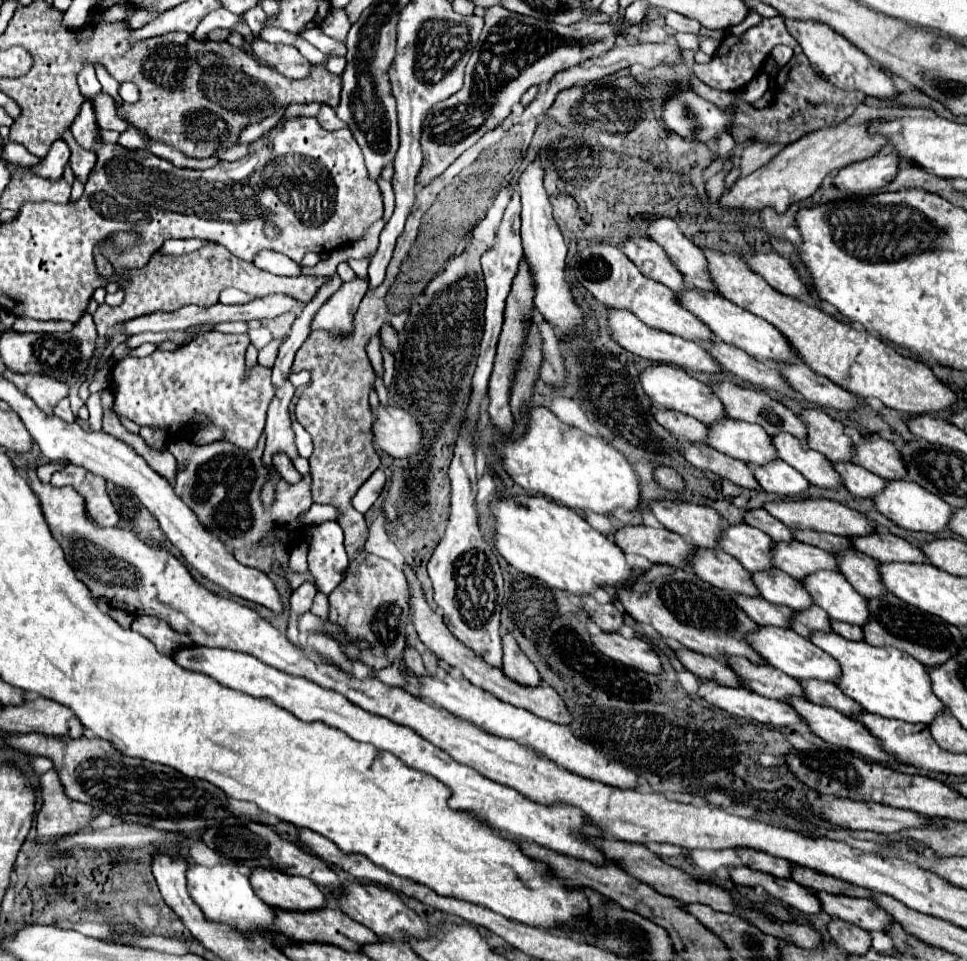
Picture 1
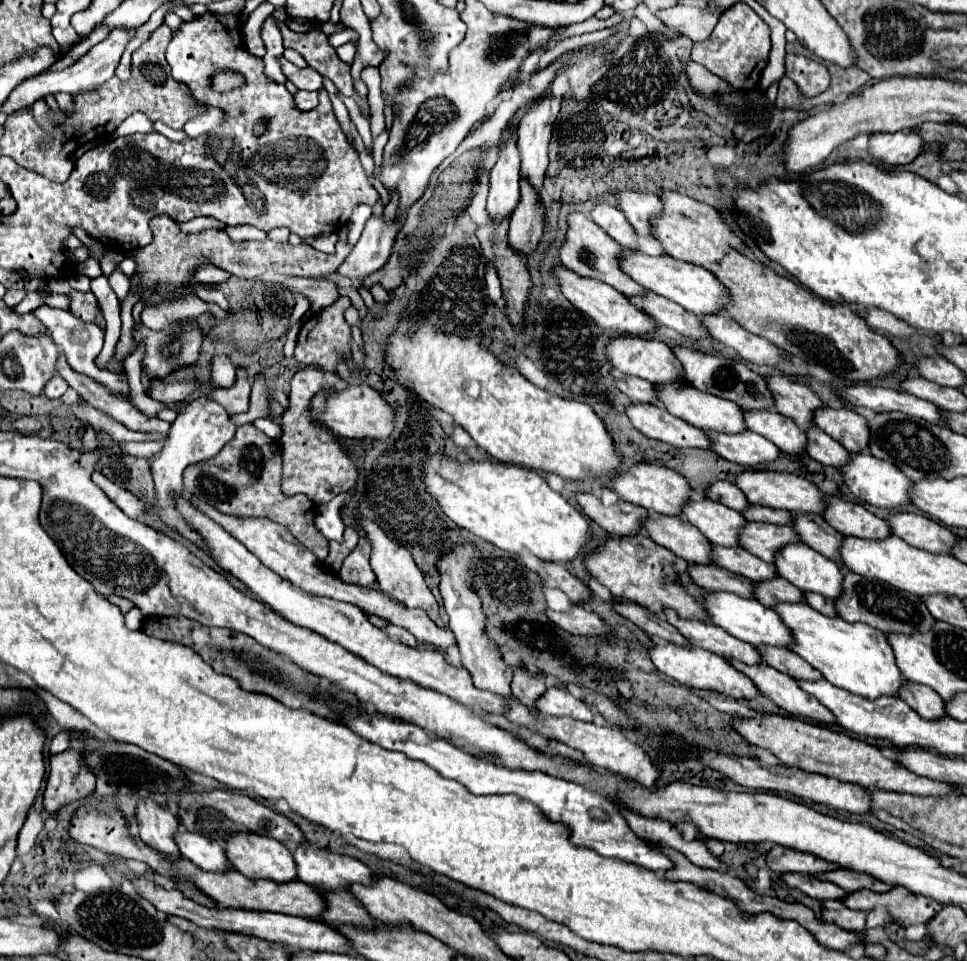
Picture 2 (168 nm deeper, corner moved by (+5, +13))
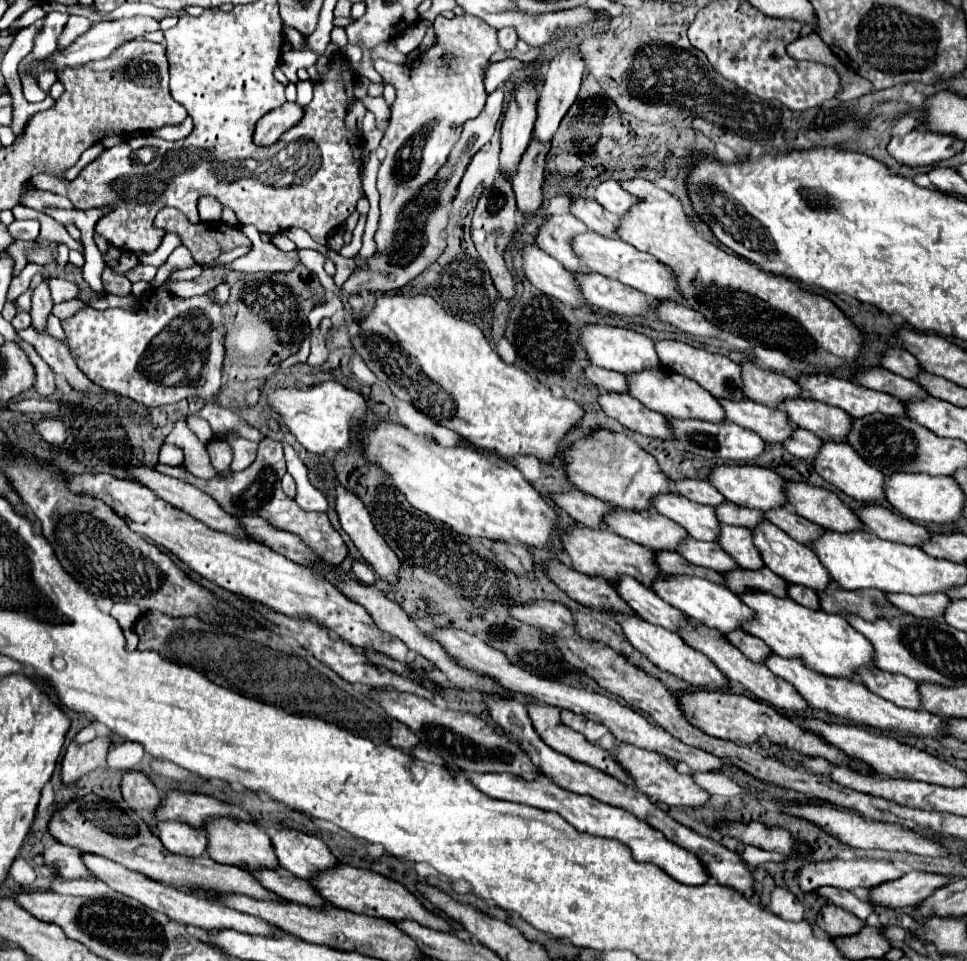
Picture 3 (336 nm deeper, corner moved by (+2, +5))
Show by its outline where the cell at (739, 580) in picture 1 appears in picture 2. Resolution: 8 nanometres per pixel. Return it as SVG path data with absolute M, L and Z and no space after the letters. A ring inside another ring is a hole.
M681 515L647 517L641 525L649 539L685 559L687 563L711 563L707 557L707 553L711 553L711 543L707 543L703 533L699 533L699 529L695 529L695 525L691 525Z

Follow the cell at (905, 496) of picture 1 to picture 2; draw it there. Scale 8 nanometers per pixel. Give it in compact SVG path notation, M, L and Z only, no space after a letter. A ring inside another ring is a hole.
M853 453L849 461L843 467L839 467L839 471L843 473L843 481L849 487L849 491L865 503L871 503L875 507L887 507L887 509L909 505L907 489L911 487L911 481L903 477L899 469L887 465L887 461L879 461L871 457L871 453Z

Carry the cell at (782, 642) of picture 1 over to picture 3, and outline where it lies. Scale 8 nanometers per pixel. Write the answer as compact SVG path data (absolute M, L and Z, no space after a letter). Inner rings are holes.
M668 575L666 581L654 583L654 593L658 597L662 597L666 603L670 603L672 607L676 607L682 613L686 613L688 617L692 617L694 621L702 621L702 625L706 625L710 629L718 629L724 635L732 633L734 629L742 629L742 623L754 619L754 611L750 611L750 607L746 607L746 603L742 603L742 599L738 595L730 593L730 589L726 589L724 585L716 585L716 583L700 579L700 577Z

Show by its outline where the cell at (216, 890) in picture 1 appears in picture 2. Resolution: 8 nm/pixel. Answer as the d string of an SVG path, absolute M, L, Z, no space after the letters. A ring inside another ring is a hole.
M179 829L175 833L175 843L183 857L191 859L195 865L199 865L205 871L225 873L231 867L223 847L205 835Z

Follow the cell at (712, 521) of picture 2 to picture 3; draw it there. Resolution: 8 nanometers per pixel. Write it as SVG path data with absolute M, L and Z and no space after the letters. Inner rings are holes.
M676 493L660 495L652 503L658 513L682 525L690 537L700 541L718 541L720 521L714 515L714 507L694 503Z

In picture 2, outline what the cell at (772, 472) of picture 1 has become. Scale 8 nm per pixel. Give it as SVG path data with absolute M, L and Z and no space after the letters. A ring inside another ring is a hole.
M749 429L741 433L713 433L707 431L711 449L721 455L727 461L745 465L745 467L755 467L761 463L771 463L779 457L779 449L761 437L759 433L753 433Z

